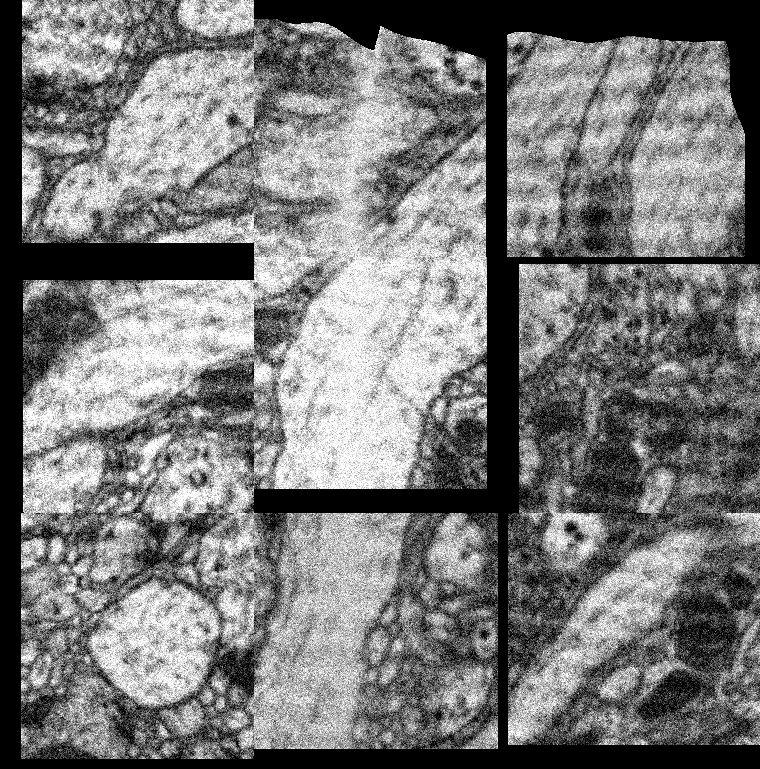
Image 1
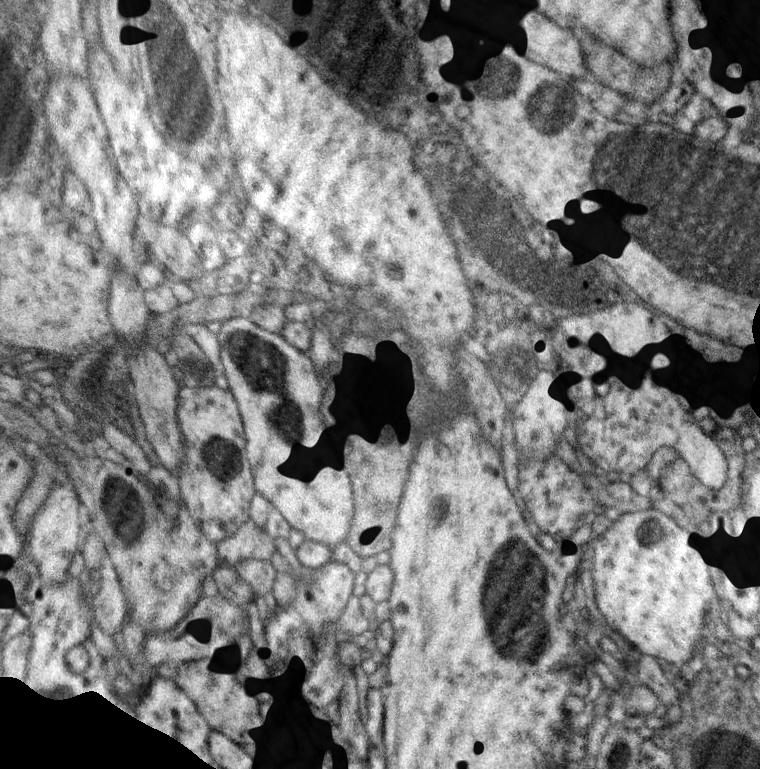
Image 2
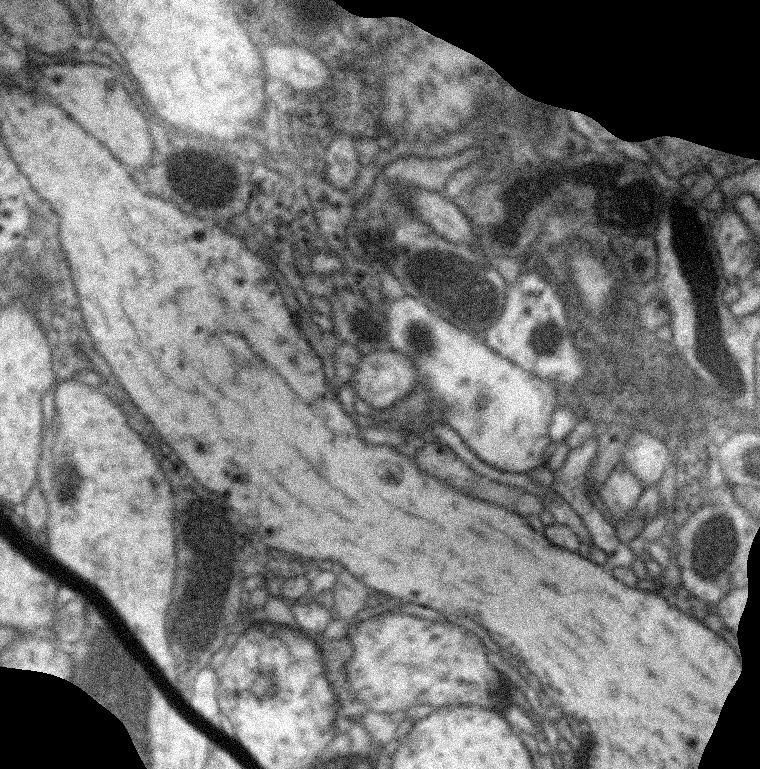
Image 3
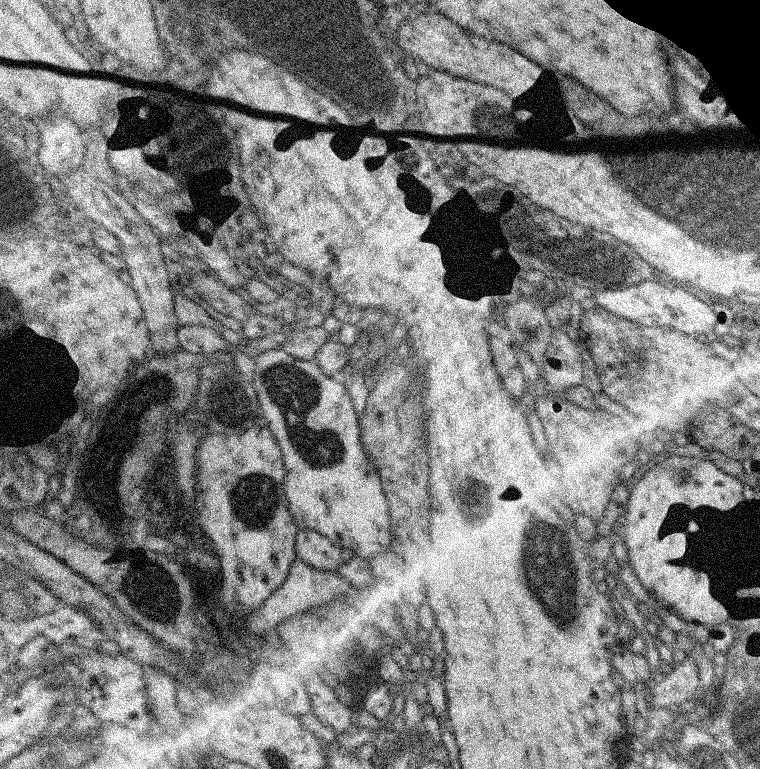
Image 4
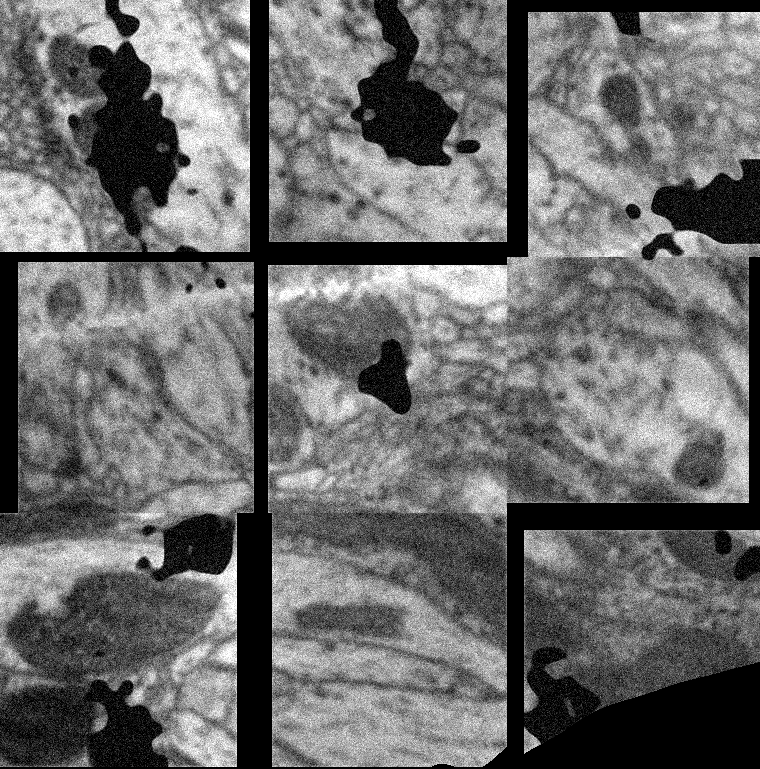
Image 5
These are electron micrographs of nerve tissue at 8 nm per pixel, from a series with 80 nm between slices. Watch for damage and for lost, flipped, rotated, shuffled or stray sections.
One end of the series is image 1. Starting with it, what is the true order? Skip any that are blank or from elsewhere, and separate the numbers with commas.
1, 3, 4, 2, 5

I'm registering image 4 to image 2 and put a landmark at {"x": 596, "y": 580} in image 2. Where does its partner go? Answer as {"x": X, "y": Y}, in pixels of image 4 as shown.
{"x": 633, "y": 537}

